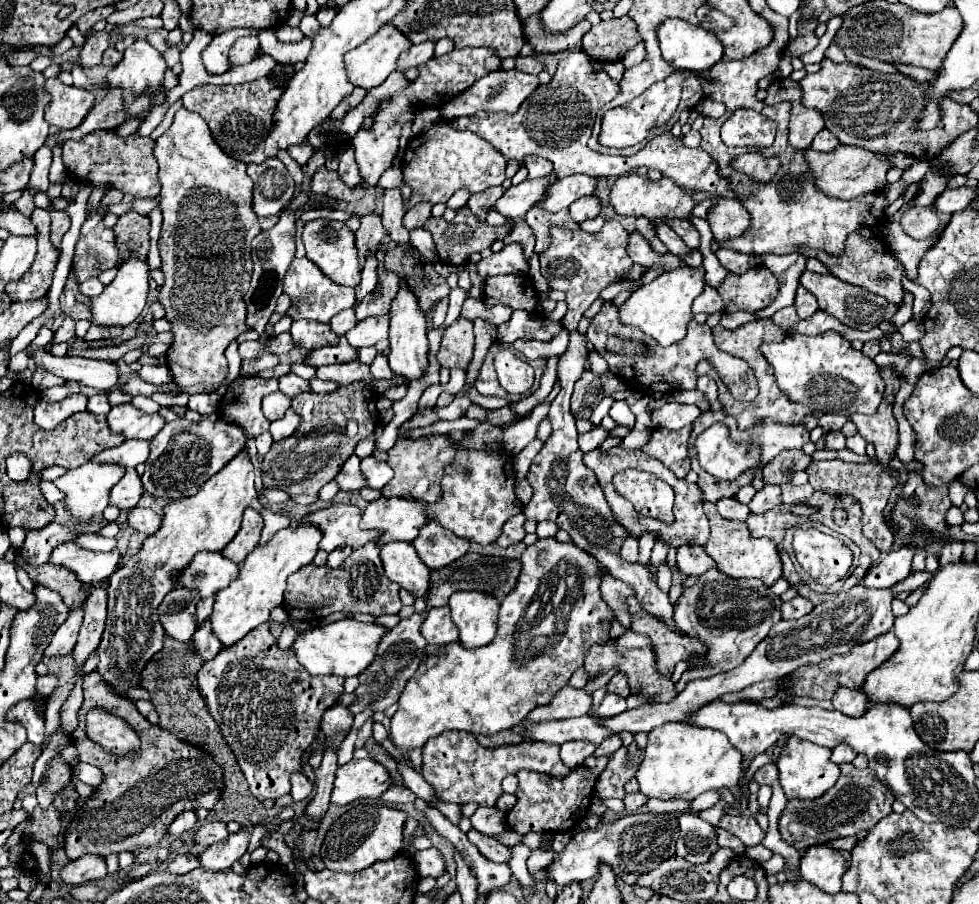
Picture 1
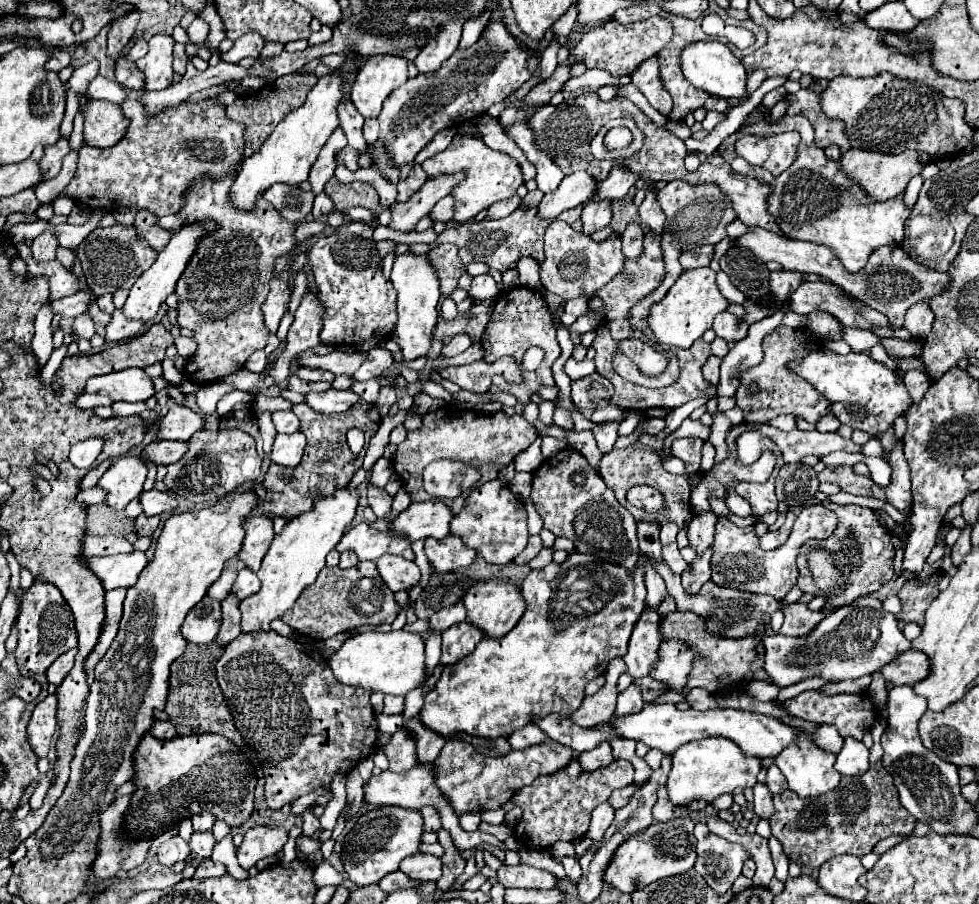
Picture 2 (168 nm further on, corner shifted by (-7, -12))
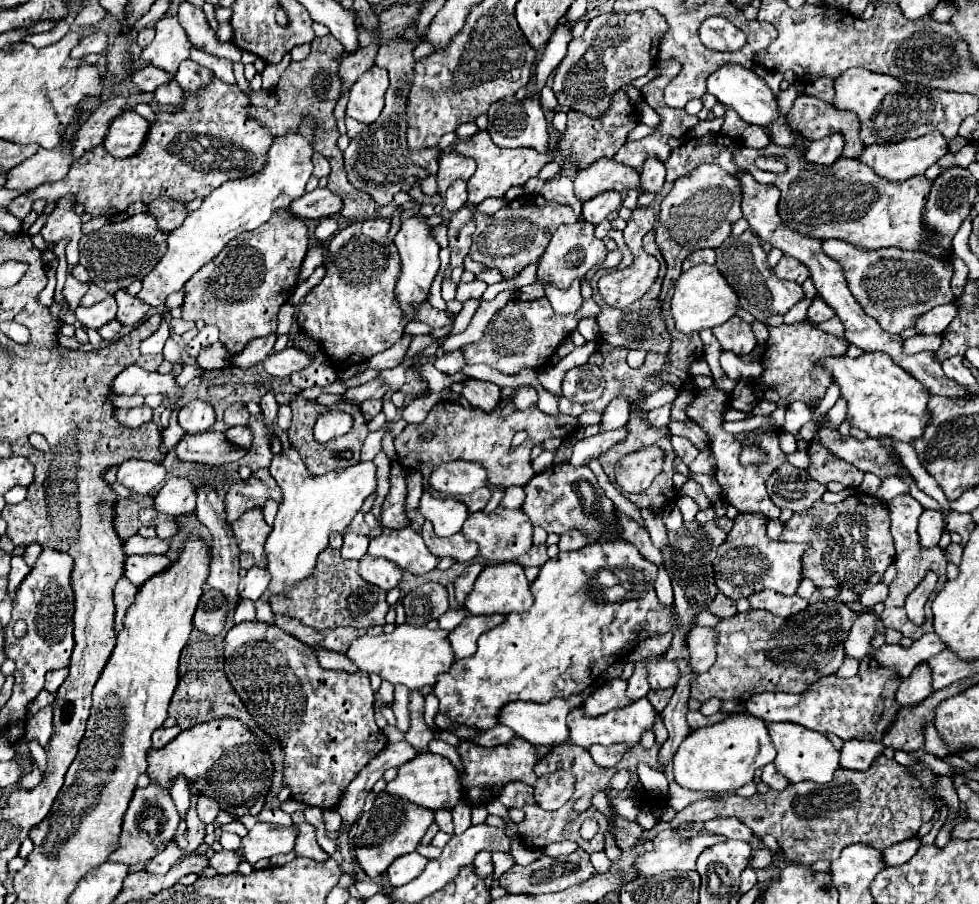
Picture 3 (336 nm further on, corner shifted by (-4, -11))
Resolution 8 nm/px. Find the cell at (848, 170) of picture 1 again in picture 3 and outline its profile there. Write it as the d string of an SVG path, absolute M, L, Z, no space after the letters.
M934 131L934 133L928 133L918 139L904 139L900 143L870 145L862 151L860 161L866 163L868 167L872 167L880 177L884 177L888 181L902 181L902 179L910 179L912 175L924 173L930 165L934 165L946 153L948 153L948 141L942 137L942 133Z

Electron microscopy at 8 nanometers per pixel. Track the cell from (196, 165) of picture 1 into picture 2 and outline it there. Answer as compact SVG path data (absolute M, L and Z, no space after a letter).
M233 172L221 176L219 180L203 176L183 194L183 208L177 212L183 218L183 226L195 224L203 218L211 218L217 226L211 234L199 240L197 250L187 262L187 268L183 270L175 288L175 294L179 298L177 324L189 328L193 332L193 342L197 344L195 354L187 358L183 376L199 386L219 382L221 378L237 372L239 368L243 368L245 360L255 350L265 348L269 332L263 324L261 302L267 298L267 280L271 280L271 264L275 256L281 256L283 252L289 252L295 246L293 240L295 224L285 224L285 220L279 220L279 214L275 212L275 208L271 208L271 204L263 196L257 198L253 210L241 210L231 202L233 182L235 182Z

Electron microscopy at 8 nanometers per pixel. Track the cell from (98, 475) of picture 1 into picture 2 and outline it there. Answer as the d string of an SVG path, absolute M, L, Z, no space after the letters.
M123 456L101 476L99 488L105 490L105 504L113 510L123 510L143 490L147 466L137 456Z

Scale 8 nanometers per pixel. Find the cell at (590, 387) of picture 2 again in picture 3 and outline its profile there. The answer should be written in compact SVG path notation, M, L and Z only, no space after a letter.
M586 363L566 371L564 375L562 395L572 401L578 401L578 403L594 401L602 395L602 391L604 391L604 377L596 365Z

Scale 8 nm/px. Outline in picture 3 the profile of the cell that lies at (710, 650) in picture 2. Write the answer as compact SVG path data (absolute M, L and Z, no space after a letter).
M828 599L828 603L824 603L824 601L816 601L816 603L808 605L804 611L794 613L794 615L790 615L790 617L786 617L786 619L776 617L776 615L766 613L766 611L746 611L746 613L738 613L738 615L734 615L734 617L730 617L730 619L722 619L722 621L718 623L718 627L716 627L716 631L718 631L718 647L716 647L716 649L718 649L718 659L716 659L716 663L708 669L708 673L698 675L696 683L692 685L692 697L694 697L694 699L698 699L700 703L704 703L704 701L708 701L708 699L712 699L712 697L722 699L722 701L724 701L724 699L738 699L738 701L746 701L746 699L750 699L752 695L762 693L762 691L802 693L802 691L806 691L812 683L816 683L820 677L834 675L834 673L838 671L838 667L842 665L844 655L846 655L846 651L844 651L844 641L848 639L848 631L850 631L850 627L852 627L854 619L856 619L856 613L854 613L846 603L838 603L838 601L832 601L832 599Z

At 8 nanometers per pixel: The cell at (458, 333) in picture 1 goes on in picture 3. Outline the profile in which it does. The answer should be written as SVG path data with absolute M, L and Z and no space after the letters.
M470 379L464 383L464 391L462 395L466 397L466 401L486 413L494 411L494 407L498 405L500 401L500 387L494 385L494 383L488 383L488 381L476 381L476 379Z

